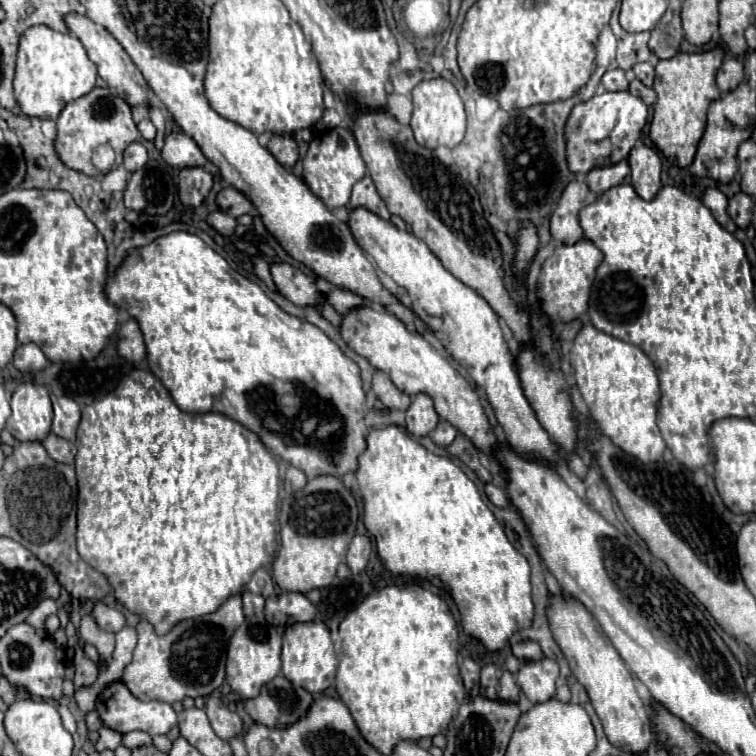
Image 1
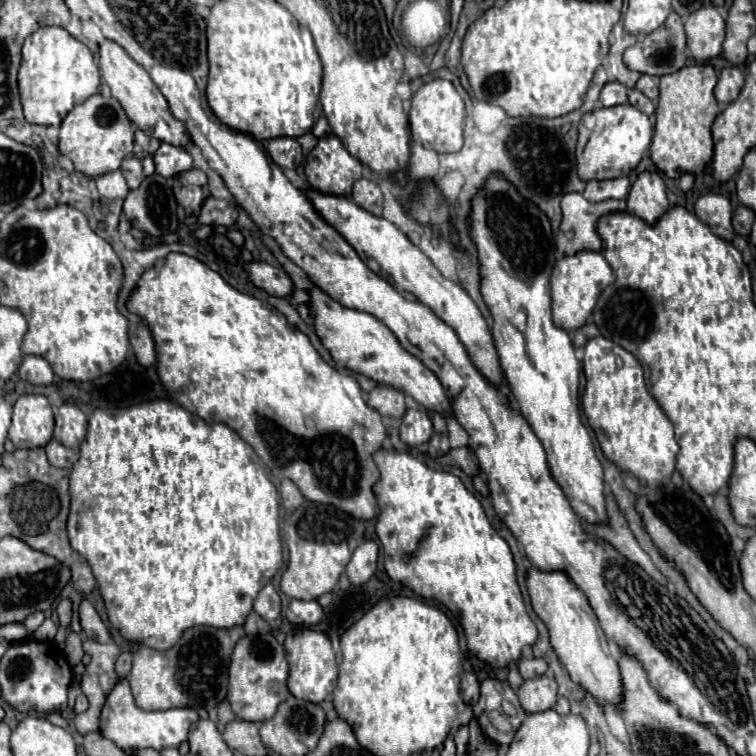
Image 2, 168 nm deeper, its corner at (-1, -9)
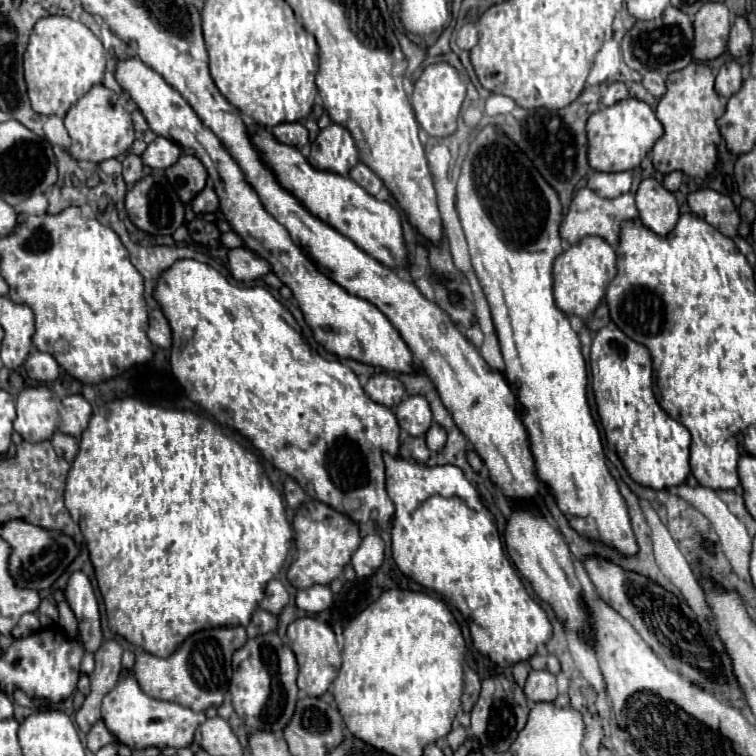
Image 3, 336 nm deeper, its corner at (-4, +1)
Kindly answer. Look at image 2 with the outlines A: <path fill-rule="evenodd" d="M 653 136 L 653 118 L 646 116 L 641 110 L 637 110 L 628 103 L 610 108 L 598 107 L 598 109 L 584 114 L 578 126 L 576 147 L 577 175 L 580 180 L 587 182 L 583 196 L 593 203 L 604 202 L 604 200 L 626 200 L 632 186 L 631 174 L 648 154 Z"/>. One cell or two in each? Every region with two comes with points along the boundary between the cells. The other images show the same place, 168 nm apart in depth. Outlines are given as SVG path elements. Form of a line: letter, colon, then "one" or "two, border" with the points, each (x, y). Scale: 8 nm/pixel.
A: two, border (630, 176), (620, 175), (606, 179), (590, 179), (587, 182)

